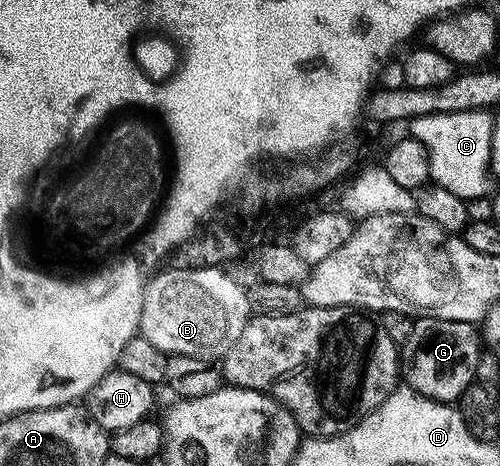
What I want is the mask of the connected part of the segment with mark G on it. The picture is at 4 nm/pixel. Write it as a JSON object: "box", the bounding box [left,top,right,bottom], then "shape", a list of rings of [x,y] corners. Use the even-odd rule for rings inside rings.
{"box":[400,316,483,406],"shape":[[[422,316],[414,320],[411,337],[403,345],[400,355],[401,381],[408,388],[441,405],[456,406],[461,396],[477,381],[483,337],[476,325]]]}

